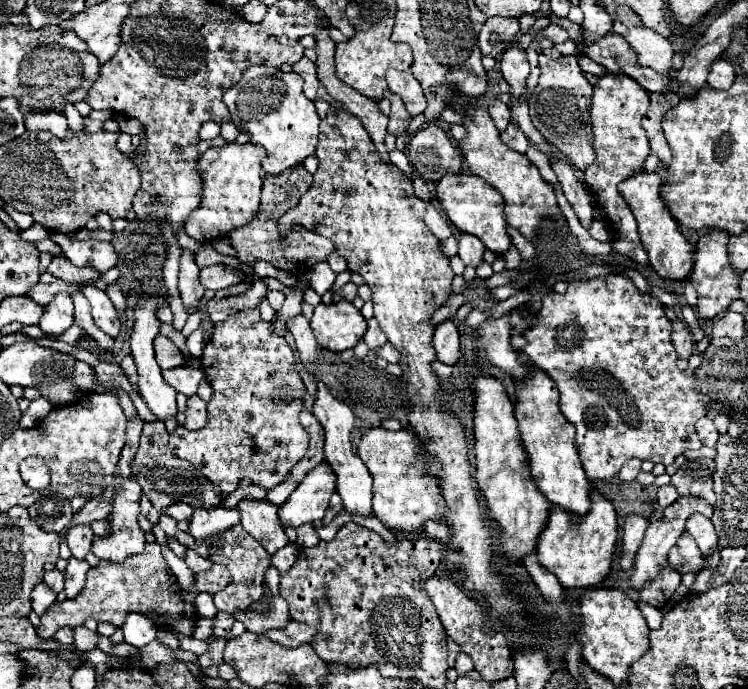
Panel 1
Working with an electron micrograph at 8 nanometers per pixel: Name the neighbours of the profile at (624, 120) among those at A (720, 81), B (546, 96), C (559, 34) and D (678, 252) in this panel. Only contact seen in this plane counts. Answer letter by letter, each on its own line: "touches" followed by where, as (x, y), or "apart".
A: apart
B: touches (592, 130)
C: apart
D: touches (621, 182)

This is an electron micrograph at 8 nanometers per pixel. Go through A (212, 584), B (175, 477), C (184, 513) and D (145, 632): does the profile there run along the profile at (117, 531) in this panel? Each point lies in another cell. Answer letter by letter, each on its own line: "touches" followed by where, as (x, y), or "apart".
A: touches (125, 557)
B: touches (138, 483)
C: apart
D: apart

